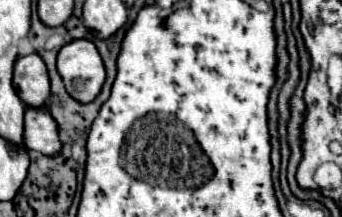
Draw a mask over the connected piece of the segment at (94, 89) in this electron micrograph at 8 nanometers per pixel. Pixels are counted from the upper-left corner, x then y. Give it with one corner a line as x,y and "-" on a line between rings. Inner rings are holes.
80,38
64,44
58,52
58,72
66,90
78,102
92,102
106,80
104,64
92,40

